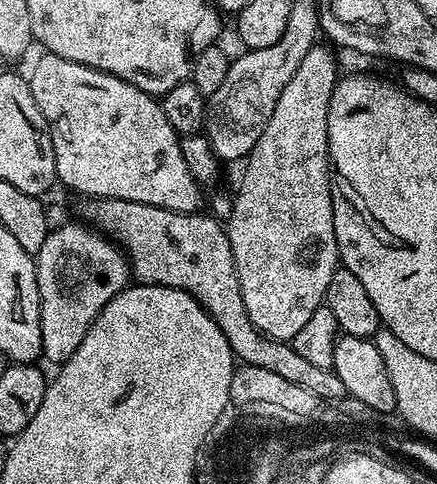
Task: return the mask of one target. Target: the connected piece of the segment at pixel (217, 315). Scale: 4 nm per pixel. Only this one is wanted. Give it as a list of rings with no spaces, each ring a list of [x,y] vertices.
[[[100,197],[98,199],[87,199],[82,202],[84,222],[90,223],[100,233],[114,241],[127,255],[131,266],[131,276],[140,285],[160,285],[161,287],[173,287],[185,291],[190,297],[195,297],[197,303],[207,314],[221,327],[225,339],[229,339],[229,347],[235,352],[236,358],[244,365],[253,367],[265,367],[265,371],[273,371],[286,379],[288,383],[294,383],[305,391],[317,395],[321,403],[338,403],[347,397],[345,383],[337,379],[334,369],[316,367],[309,363],[302,355],[297,355],[294,344],[286,341],[275,341],[258,333],[245,311],[245,303],[241,299],[241,287],[237,279],[237,271],[233,263],[233,251],[227,238],[227,231],[222,220],[215,217],[206,217],[203,211],[197,213],[178,213],[162,209],[156,205],[145,203],[133,203],[125,199],[109,199]]]

